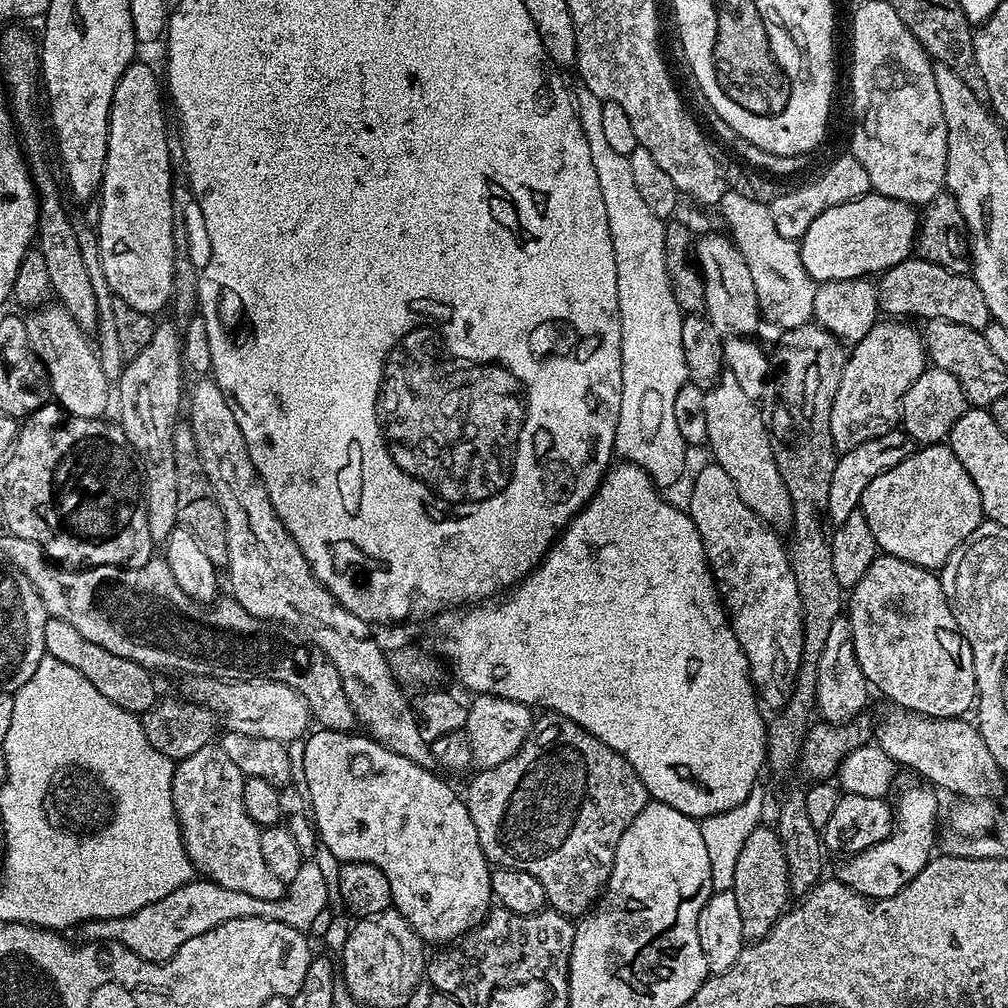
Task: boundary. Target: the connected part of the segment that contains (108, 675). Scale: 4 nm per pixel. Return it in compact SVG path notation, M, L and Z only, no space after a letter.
M48 617L46 622L46 634L44 635L45 653L58 662L66 662L66 666L74 666L102 698L110 698L114 706L133 714L142 714L156 705L158 693L153 673L149 669L143 668L138 662L130 662L130 658L118 658L118 654L110 654L110 650L105 650L103 646L98 646L90 642L83 634L78 634L70 622L62 622L62 618Z

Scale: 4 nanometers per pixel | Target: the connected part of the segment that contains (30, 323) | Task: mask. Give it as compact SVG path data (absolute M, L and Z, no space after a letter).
M49 302L39 308L31 309L24 316L26 326L26 338L30 338L30 346L34 354L40 360L40 365L44 367L44 372L48 375L48 386L50 396L55 403L59 404L64 411L77 416L78 418L90 418L91 420L101 419L108 408L108 399L113 399L114 392L110 389L110 381L106 378L106 373L102 371L100 355L96 353L93 341L89 333L83 332L78 326L78 322L59 302Z

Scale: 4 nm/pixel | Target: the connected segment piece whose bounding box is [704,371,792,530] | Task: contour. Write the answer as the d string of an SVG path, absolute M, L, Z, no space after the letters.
M725 371L718 378L718 382L713 388L705 391L706 398L706 434L708 435L707 451L712 451L711 459L730 478L734 481L734 486L738 489L738 494L758 518L773 529L787 529L792 523L792 499L786 490L786 482L782 482L782 474L778 474L778 462L774 462L774 450L770 446L768 437L768 421L761 405L750 399L740 388L738 381L735 380L734 374Z

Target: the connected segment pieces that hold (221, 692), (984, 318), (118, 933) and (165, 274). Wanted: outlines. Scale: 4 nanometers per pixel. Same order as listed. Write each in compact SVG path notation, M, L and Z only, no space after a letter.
M184 676L181 681L179 695L183 699L206 706L227 731L281 742L296 739L299 741L309 731L308 703L296 689L277 680L253 678L230 681L215 680L212 676Z
M909 258L893 268L887 268L879 277L876 293L881 313L888 318L912 318L921 316L921 321L945 320L958 322L977 330L988 327L990 317L986 297L971 275L951 272L929 260Z
M194 878L190 883L171 891L158 902L148 903L126 918L92 919L76 925L75 936L81 943L116 943L134 953L143 951L152 958L166 958L175 953L185 940L236 918L262 918L271 921L270 908L262 906L264 898L251 897L244 891L230 890L206 878Z
M133 62L129 64L122 74L122 78L118 78L118 86L114 90L114 98L110 106L110 118L108 119L106 166L104 167L104 177L100 183L98 193L98 201L100 200L100 224L98 223L98 231L100 234L100 249L102 250L102 271L106 273L106 282L110 286L113 297L126 302L126 306L134 306L134 310L157 314L156 312L162 311L163 308L165 311L169 307L172 299L172 283L174 282L174 234L172 233L172 214L174 211L174 205L172 205L172 195L174 195L172 170L174 165L168 149L170 129L164 125L164 104L166 108L166 100L162 95L162 80L161 77L160 80L156 77L156 72L150 65L140 63Z

